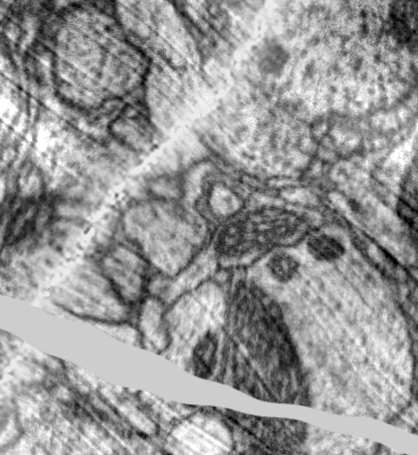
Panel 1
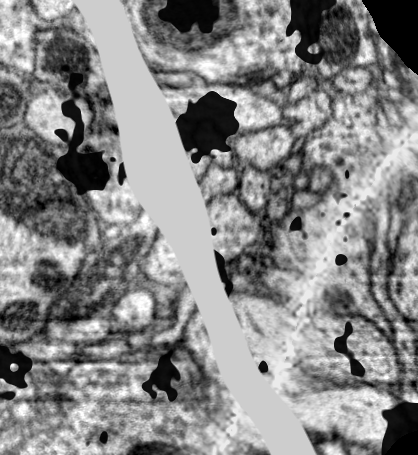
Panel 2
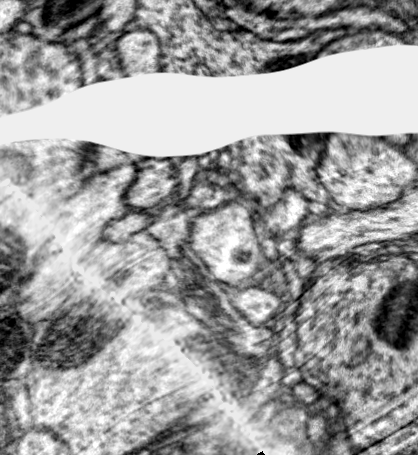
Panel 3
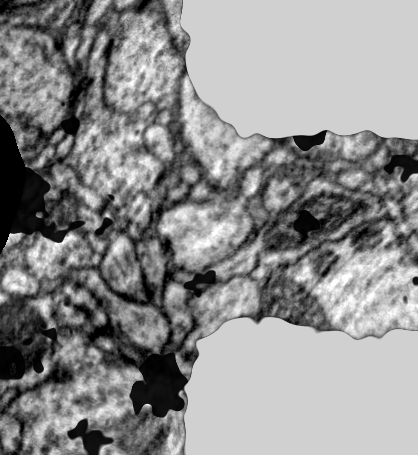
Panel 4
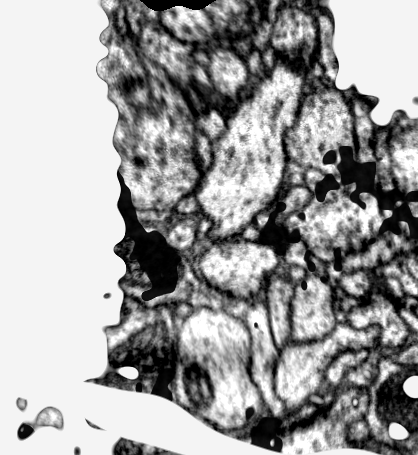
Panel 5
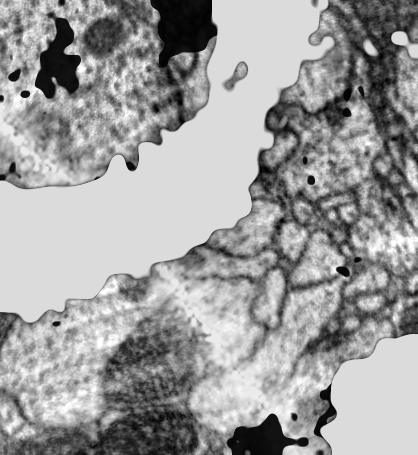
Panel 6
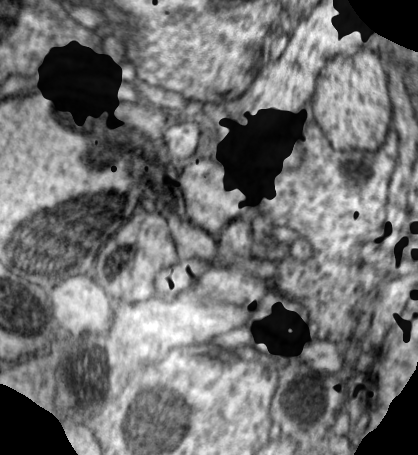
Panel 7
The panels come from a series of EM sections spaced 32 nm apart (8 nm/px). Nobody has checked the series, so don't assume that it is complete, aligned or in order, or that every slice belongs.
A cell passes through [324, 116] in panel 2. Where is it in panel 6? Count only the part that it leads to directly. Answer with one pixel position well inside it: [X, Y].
[374, 278]

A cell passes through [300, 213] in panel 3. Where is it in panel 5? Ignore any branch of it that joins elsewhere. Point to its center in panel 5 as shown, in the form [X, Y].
[296, 199]

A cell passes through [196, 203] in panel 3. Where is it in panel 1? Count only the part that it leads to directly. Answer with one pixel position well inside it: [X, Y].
[124, 266]

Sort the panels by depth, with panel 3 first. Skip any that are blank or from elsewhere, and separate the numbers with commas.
3, 7, 2, 6, 1, 4, 5

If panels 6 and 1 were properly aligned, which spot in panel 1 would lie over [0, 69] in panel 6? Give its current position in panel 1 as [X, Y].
[380, 55]

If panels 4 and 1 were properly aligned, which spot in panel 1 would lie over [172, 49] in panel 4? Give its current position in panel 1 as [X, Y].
[131, 51]

